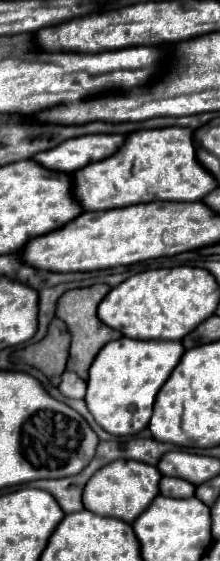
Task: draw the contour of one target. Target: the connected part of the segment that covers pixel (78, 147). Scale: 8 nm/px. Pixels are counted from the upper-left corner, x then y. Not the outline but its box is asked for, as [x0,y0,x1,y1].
[34,135,126,173]

